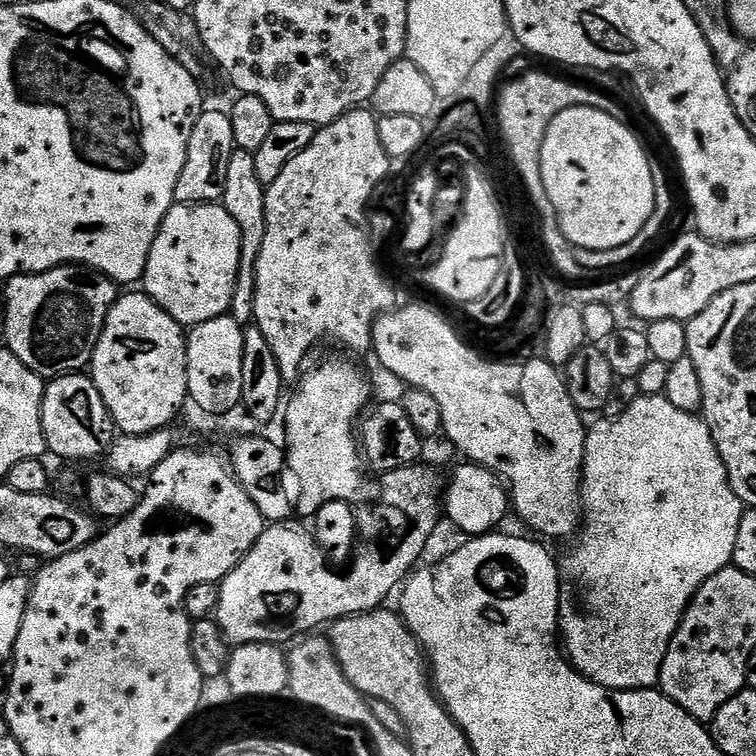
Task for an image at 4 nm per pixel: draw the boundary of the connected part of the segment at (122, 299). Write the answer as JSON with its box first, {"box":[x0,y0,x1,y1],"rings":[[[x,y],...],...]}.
{"box":[90,290,189,436],"rings":[[[128,290],[125,292],[128,292],[125,296],[124,293],[117,295],[114,306],[106,318],[106,326],[98,338],[98,346],[92,355],[90,375],[94,386],[98,390],[98,394],[102,394],[102,402],[106,402],[106,410],[112,416],[112,422],[116,425],[117,429],[125,436],[145,436],[151,432],[157,432],[158,430],[169,427],[169,425],[173,423],[171,420],[183,410],[184,404],[187,405],[189,403],[188,375],[186,374],[186,346],[188,342],[185,329],[174,318],[170,318],[170,314],[166,314],[166,310],[159,308],[158,305],[149,298],[147,292],[143,290]]]}

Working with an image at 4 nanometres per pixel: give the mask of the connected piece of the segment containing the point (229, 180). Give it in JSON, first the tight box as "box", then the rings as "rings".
{"box":[224,151,266,326],"rings":[[[235,151],[230,158],[230,166],[226,169],[226,190],[224,191],[224,209],[238,222],[238,230],[242,234],[242,250],[240,251],[240,269],[236,279],[236,289],[232,295],[230,315],[234,322],[248,326],[253,323],[254,290],[256,289],[256,267],[258,266],[258,250],[262,250],[262,238],[266,238],[266,186],[258,182],[258,170],[254,167],[254,155],[251,152]]]}

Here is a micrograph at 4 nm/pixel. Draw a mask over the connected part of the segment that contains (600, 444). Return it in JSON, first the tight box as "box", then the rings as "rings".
{"box":[558,395,746,692],"rings":[[[663,395],[663,396],[640,396],[640,397],[639,397],[639,398],[638,398],[638,399],[637,399],[637,400],[636,400],[636,401],[635,401],[635,402],[634,402],[634,406],[630,406],[630,410],[626,410],[626,414],[622,414],[622,418],[618,418],[618,419],[617,419],[617,420],[609,420],[609,419],[607,419],[607,418],[604,418],[604,419],[601,419],[601,421],[602,421],[602,422],[601,422],[601,424],[596,424],[596,425],[594,425],[594,426],[593,426],[593,425],[591,425],[591,427],[589,427],[589,428],[588,428],[588,437],[587,437],[587,438],[586,438],[586,454],[585,454],[585,455],[584,455],[584,478],[583,478],[583,481],[582,481],[582,531],[581,531],[581,532],[580,532],[580,533],[579,533],[579,536],[578,536],[578,541],[579,541],[579,540],[580,540],[580,545],[578,545],[578,546],[577,546],[577,548],[576,548],[576,552],[572,552],[572,553],[570,553],[570,554],[569,554],[569,556],[568,556],[568,557],[566,557],[566,558],[565,558],[565,560],[562,560],[562,572],[563,572],[563,575],[564,575],[564,576],[565,576],[565,577],[567,577],[567,579],[568,579],[568,576],[569,576],[569,578],[570,578],[570,579],[572,579],[572,580],[573,580],[573,582],[574,582],[574,583],[576,583],[576,584],[581,584],[581,586],[582,586],[582,587],[584,587],[584,592],[585,592],[585,594],[586,594],[586,595],[588,595],[588,604],[589,604],[589,606],[590,606],[590,607],[592,607],[592,609],[590,609],[590,610],[589,610],[589,612],[575,612],[575,610],[574,610],[574,609],[572,609],[572,608],[568,608],[568,607],[565,607],[565,608],[564,608],[564,609],[563,609],[563,611],[561,611],[561,613],[560,613],[560,622],[559,622],[559,625],[558,625],[558,628],[559,628],[559,631],[560,631],[560,632],[561,632],[561,633],[562,633],[562,648],[563,648],[563,651],[564,651],[564,652],[565,652],[565,653],[566,653],[566,656],[567,656],[567,659],[568,659],[568,660],[569,660],[569,661],[570,661],[570,663],[571,663],[571,665],[572,665],[572,667],[573,667],[573,668],[575,668],[575,669],[576,669],[576,671],[578,671],[578,672],[581,672],[581,674],[583,674],[583,676],[585,676],[585,678],[587,678],[587,680],[593,680],[593,681],[594,681],[594,682],[595,682],[595,683],[596,683],[596,684],[597,684],[597,685],[598,685],[598,686],[602,686],[602,687],[603,687],[603,688],[609,688],[609,689],[610,689],[610,690],[614,690],[614,691],[615,691],[615,692],[629,692],[629,691],[630,691],[630,690],[642,690],[642,689],[643,689],[643,688],[656,688],[656,687],[657,687],[657,685],[659,685],[659,683],[660,683],[660,671],[661,671],[661,670],[662,670],[662,662],[663,662],[663,661],[664,661],[664,659],[665,659],[665,658],[666,658],[666,650],[667,650],[667,649],[668,649],[668,643],[669,643],[669,642],[670,642],[670,641],[671,641],[671,640],[672,640],[672,639],[673,639],[673,638],[674,638],[674,634],[675,634],[675,633],[676,633],[676,631],[677,631],[677,630],[678,630],[678,626],[679,626],[679,625],[680,625],[680,624],[681,624],[681,622],[683,622],[683,620],[684,620],[684,612],[685,612],[685,611],[686,611],[686,609],[688,609],[688,604],[689,604],[689,603],[690,603],[690,602],[691,602],[691,601],[692,601],[692,599],[694,599],[694,598],[695,598],[695,596],[696,596],[696,592],[697,592],[697,591],[698,591],[698,590],[699,590],[699,589],[700,589],[700,587],[701,587],[701,586],[702,586],[702,585],[704,585],[704,583],[706,583],[706,582],[707,582],[707,581],[708,581],[708,580],[709,580],[709,579],[710,579],[710,578],[714,578],[714,574],[718,574],[718,573],[719,573],[719,572],[720,572],[720,571],[722,571],[722,570],[723,570],[723,569],[724,569],[724,568],[727,568],[727,567],[729,567],[729,565],[731,565],[731,564],[732,564],[732,555],[733,555],[733,554],[734,554],[734,541],[736,541],[736,539],[738,539],[738,522],[739,522],[739,521],[740,521],[740,520],[741,520],[741,518],[743,518],[743,516],[744,516],[744,514],[745,514],[745,511],[746,511],[746,505],[744,505],[744,503],[742,503],[742,502],[741,502],[741,500],[740,500],[740,499],[739,499],[739,498],[738,498],[738,494],[734,494],[734,490],[733,490],[733,489],[732,489],[732,488],[731,488],[731,486],[730,486],[730,485],[728,485],[728,475],[727,475],[727,474],[726,474],[726,466],[725,466],[725,465],[724,465],[724,463],[723,463],[723,462],[722,462],[722,458],[721,458],[721,457],[720,457],[720,455],[719,455],[719,454],[718,454],[718,450],[717,450],[717,449],[716,449],[716,447],[715,447],[715,446],[714,446],[714,438],[713,438],[713,437],[712,437],[712,435],[711,435],[711,434],[710,434],[710,430],[709,430],[709,429],[708,429],[708,426],[707,426],[707,424],[705,424],[705,423],[704,423],[704,421],[703,421],[703,419],[701,419],[701,417],[700,417],[700,416],[699,416],[699,415],[696,415],[696,414],[693,414],[693,413],[690,413],[690,412],[687,412],[687,411],[686,411],[686,410],[678,410],[678,406],[674,406],[674,405],[673,405],[673,404],[671,404],[671,402],[669,402],[669,401],[668,401],[668,398],[667,398],[667,396],[665,396],[665,395]]]}

